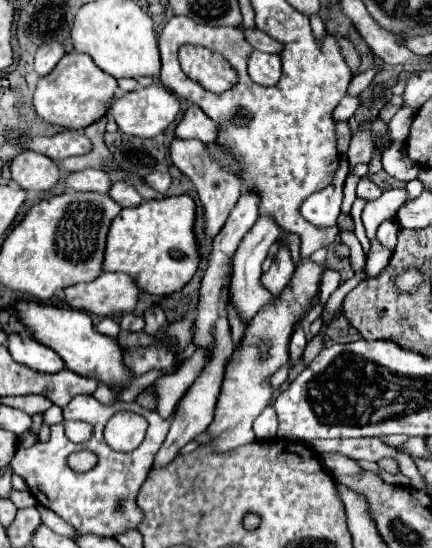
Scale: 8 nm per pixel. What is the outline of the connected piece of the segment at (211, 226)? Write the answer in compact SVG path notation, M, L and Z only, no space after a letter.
M174 137L172 143L170 143L170 157L172 157L172 163L184 173L190 177L190 181L194 183L196 191L198 191L198 199L204 207L204 219L206 219L206 225L204 225L204 233L214 239L220 231L220 227L224 227L232 207L238 203L240 195L242 195L242 183L238 179L236 173L228 173L224 171L218 163L214 163L206 151L206 145L196 141L196 139L178 139Z

